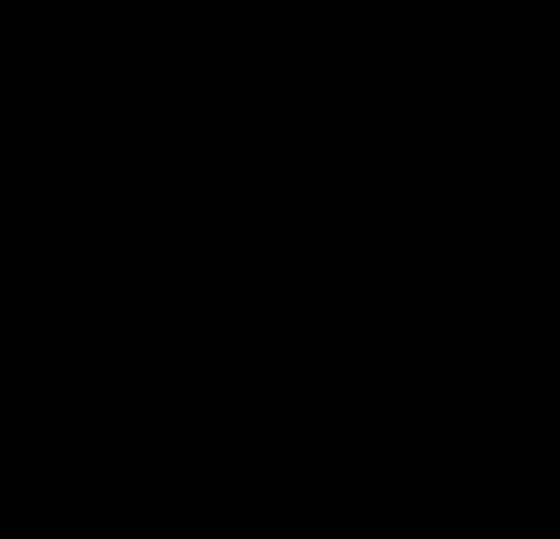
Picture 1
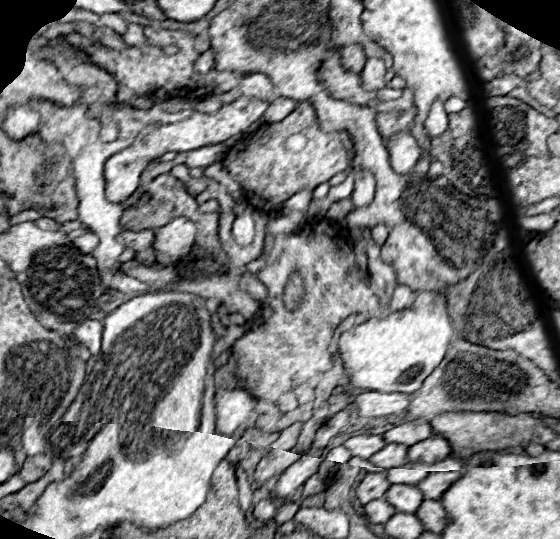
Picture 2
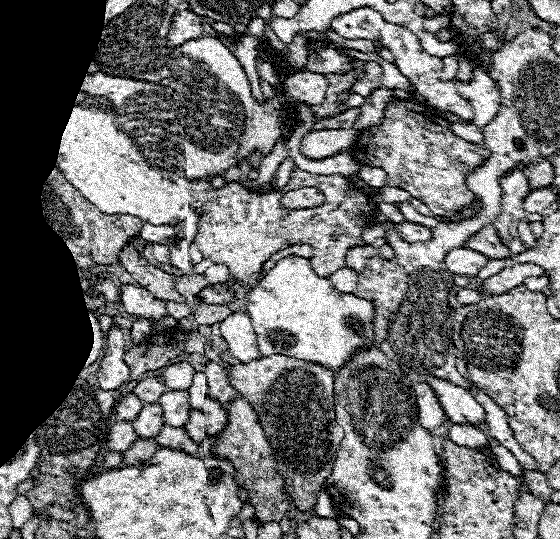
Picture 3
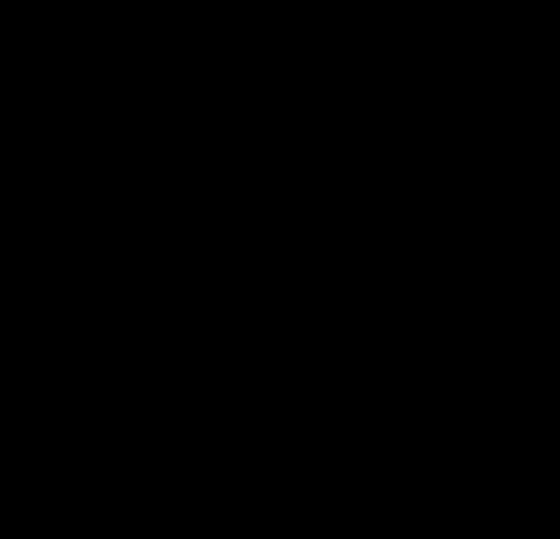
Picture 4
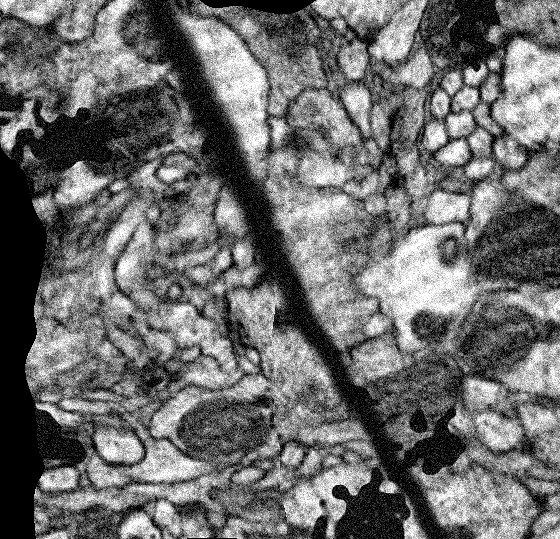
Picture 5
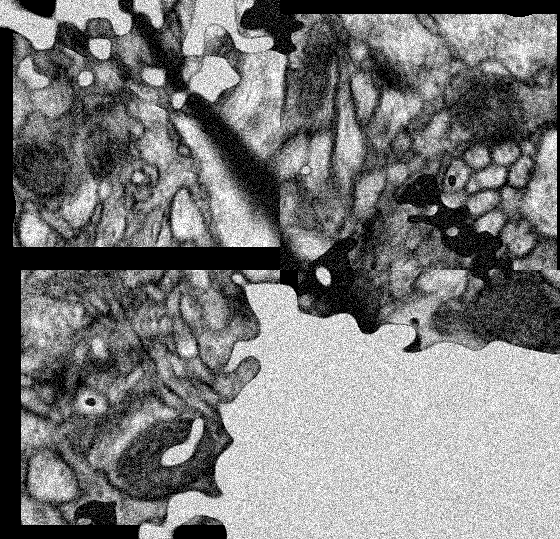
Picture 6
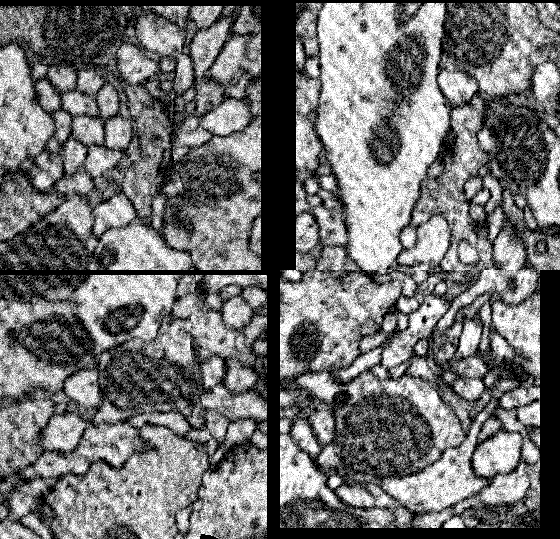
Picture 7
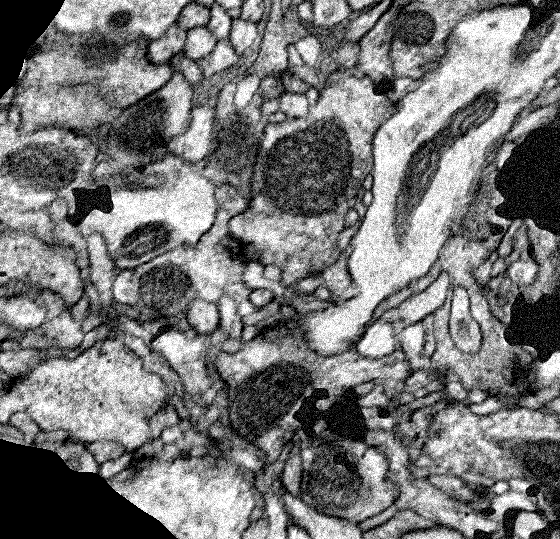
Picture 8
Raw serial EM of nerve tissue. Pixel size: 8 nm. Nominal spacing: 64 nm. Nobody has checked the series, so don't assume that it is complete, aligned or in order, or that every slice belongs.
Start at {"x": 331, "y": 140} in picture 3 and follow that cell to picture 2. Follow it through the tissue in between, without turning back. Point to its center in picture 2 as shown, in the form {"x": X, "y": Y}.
{"x": 243, "y": 229}

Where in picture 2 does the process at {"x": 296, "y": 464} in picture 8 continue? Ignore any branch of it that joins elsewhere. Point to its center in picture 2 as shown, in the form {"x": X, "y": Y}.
{"x": 352, "y": 57}

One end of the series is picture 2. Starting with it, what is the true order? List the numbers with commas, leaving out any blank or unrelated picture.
2, 3, 5, 7, 6, 8

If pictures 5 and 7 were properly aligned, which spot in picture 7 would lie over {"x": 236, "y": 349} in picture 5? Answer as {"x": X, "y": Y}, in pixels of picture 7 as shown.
{"x": 385, "y": 339}

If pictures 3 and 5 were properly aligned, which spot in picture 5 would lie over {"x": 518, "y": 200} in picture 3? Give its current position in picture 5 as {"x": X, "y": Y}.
{"x": 317, "y": 435}

